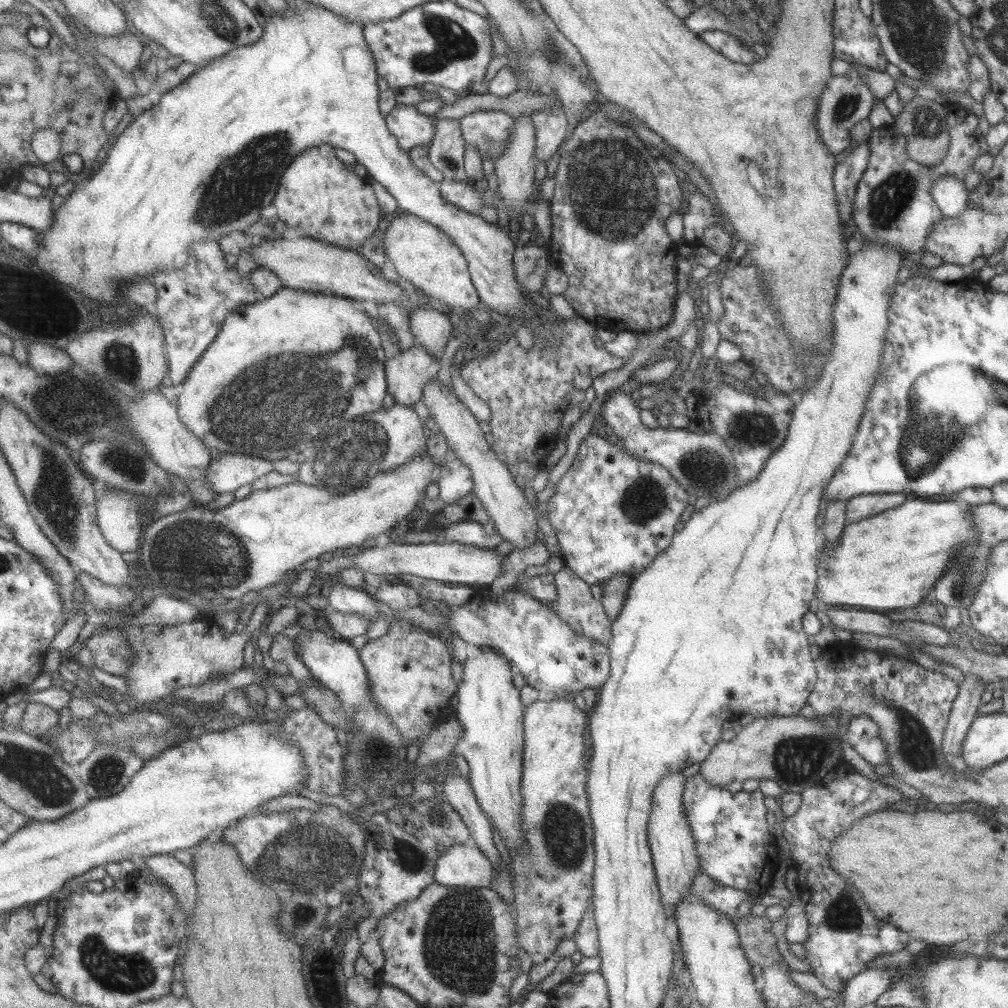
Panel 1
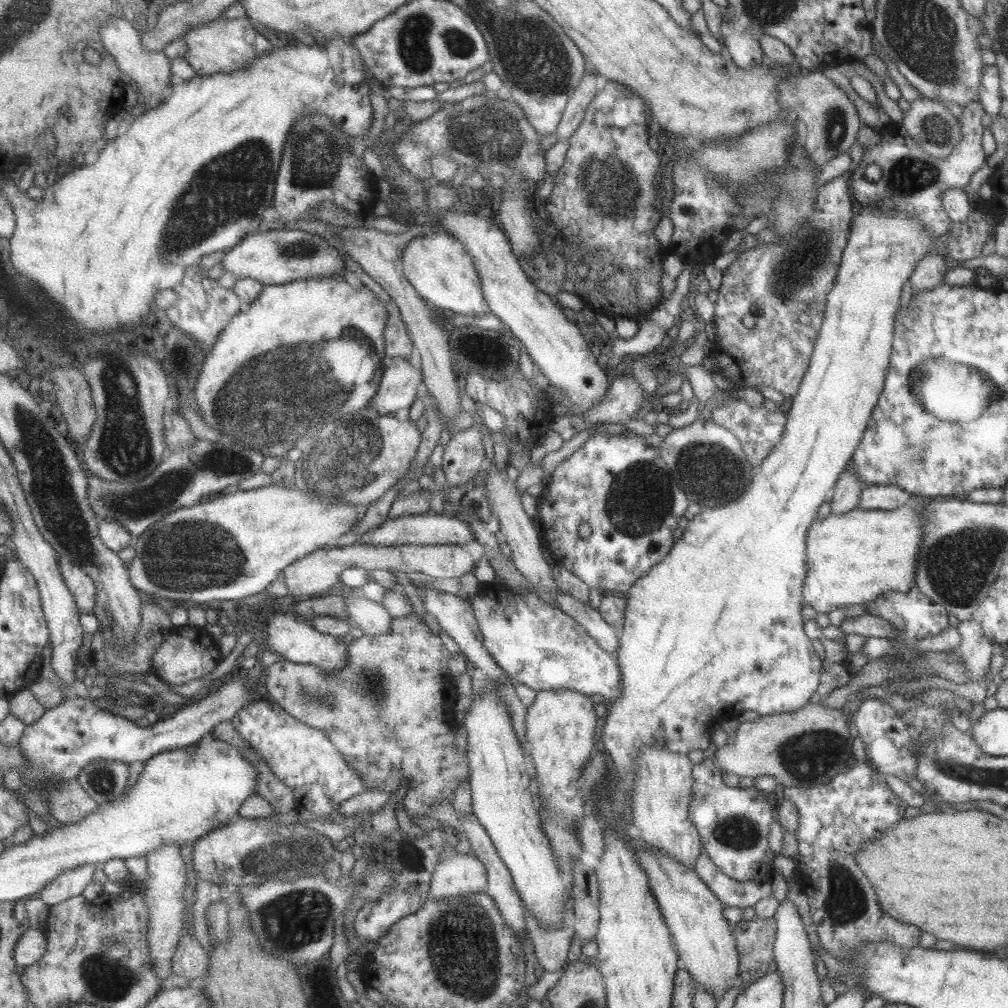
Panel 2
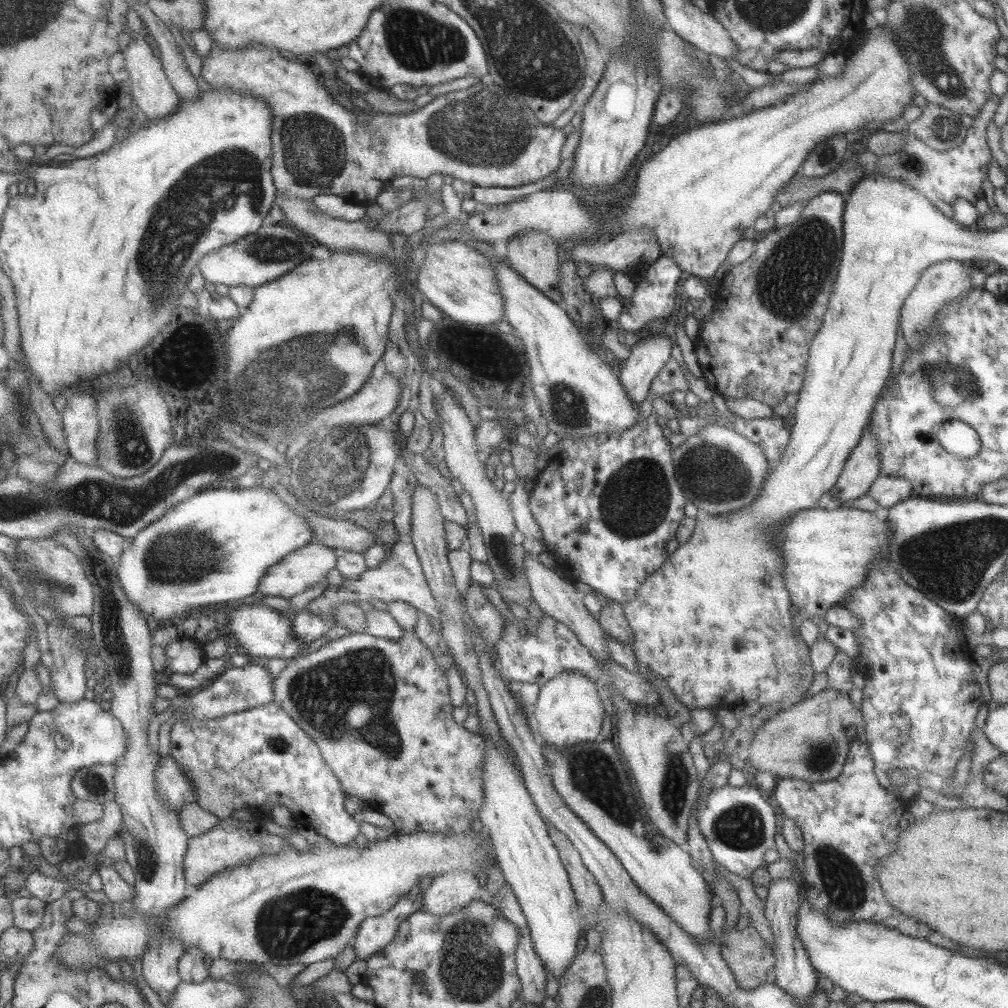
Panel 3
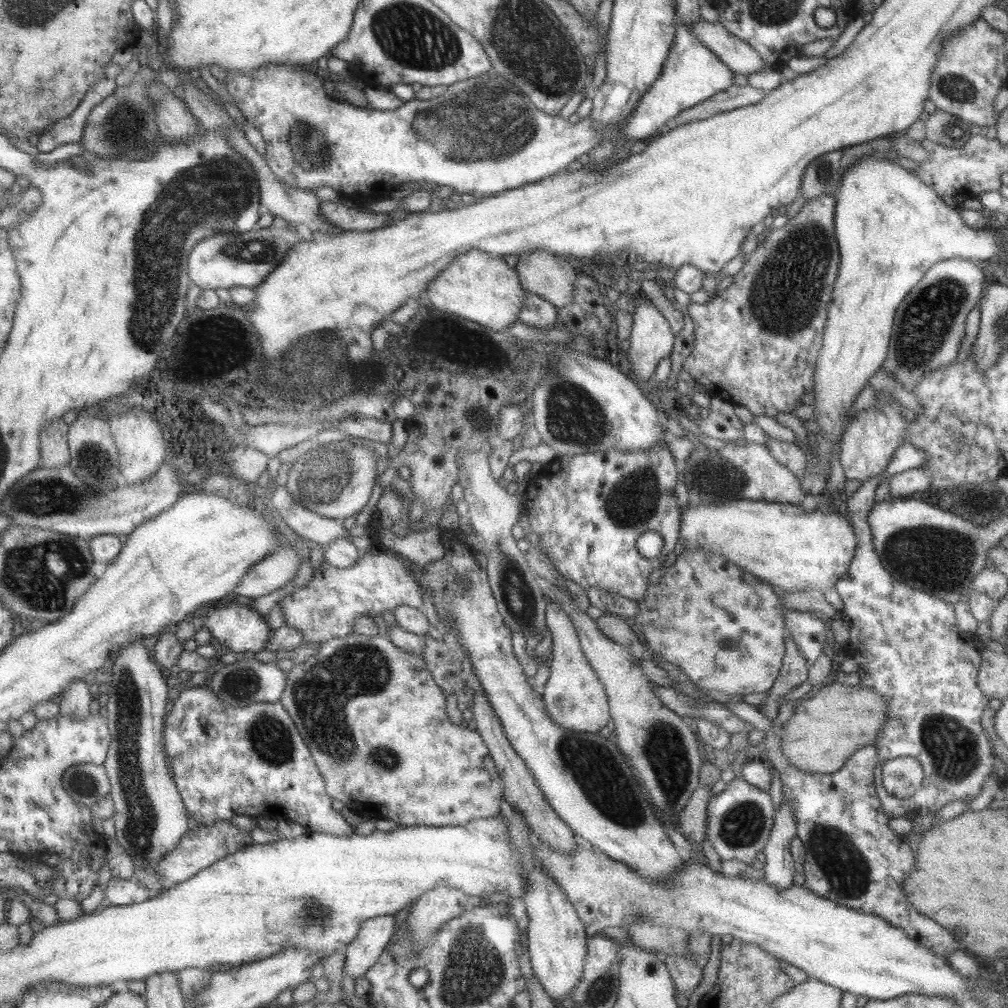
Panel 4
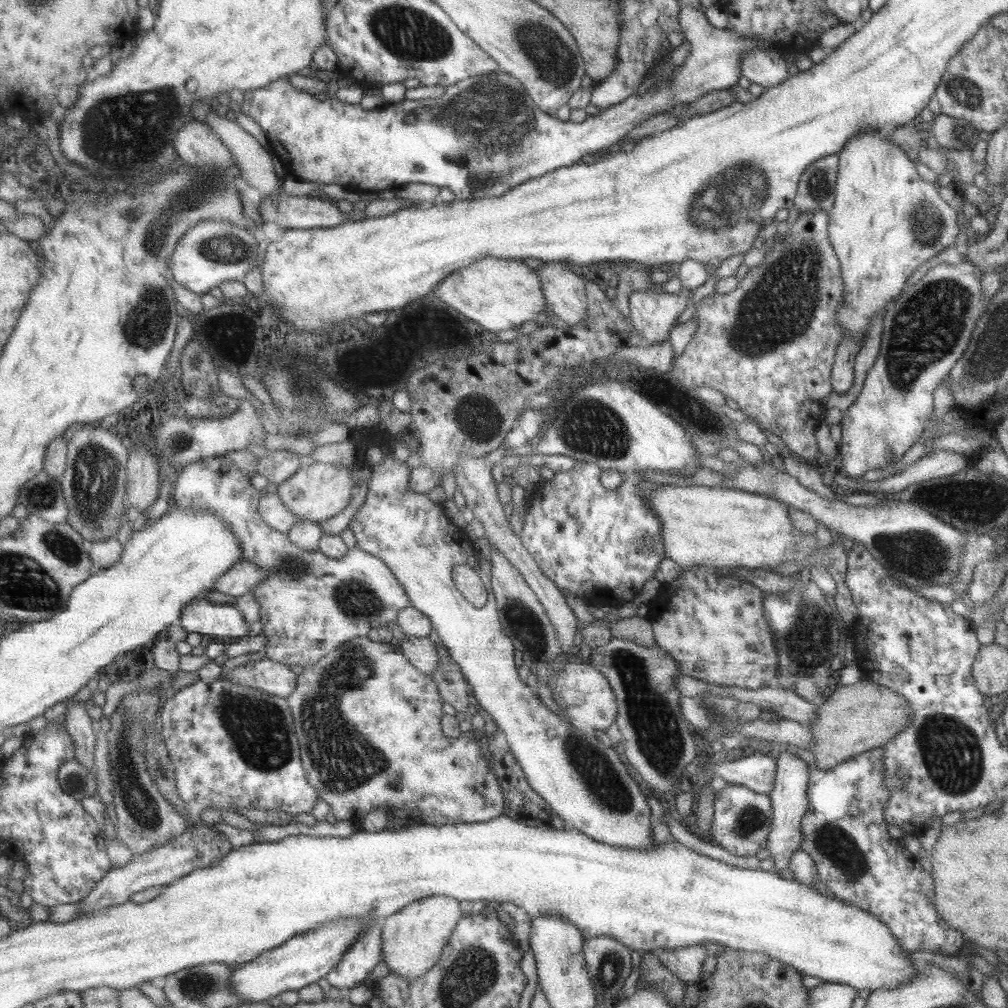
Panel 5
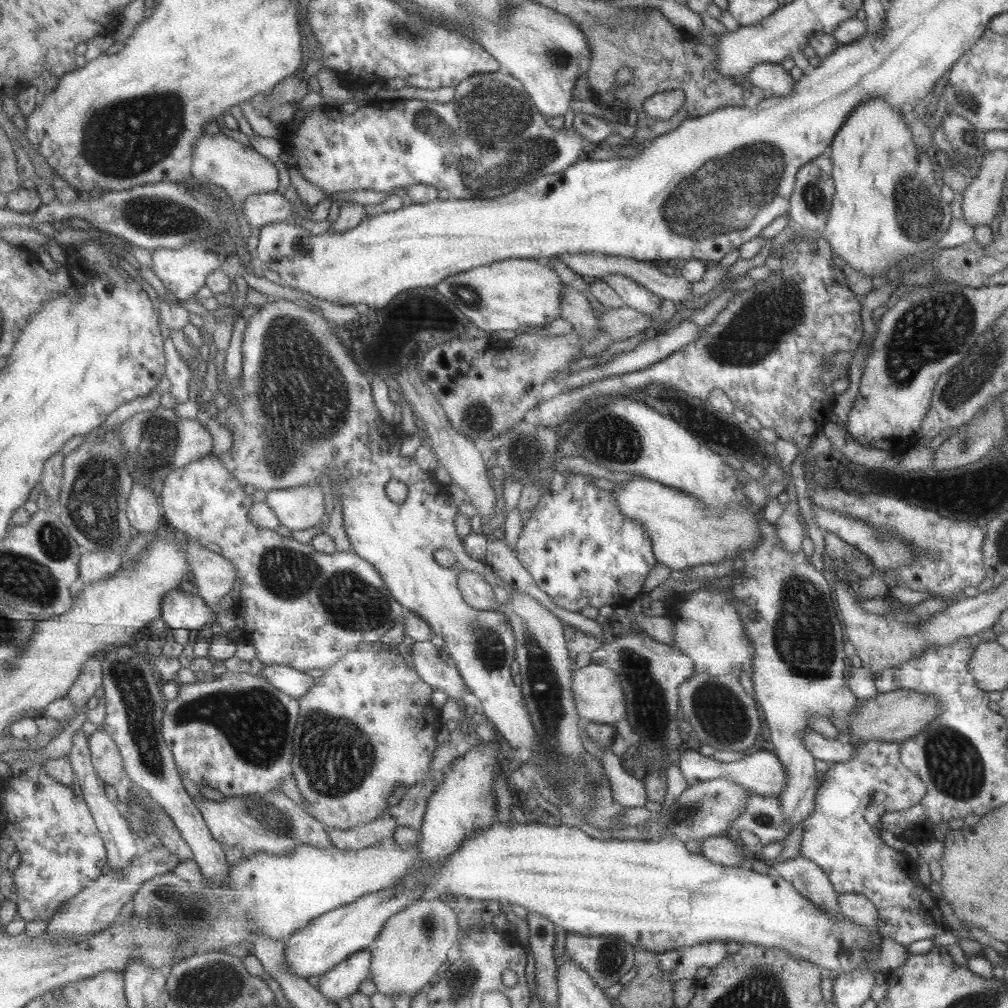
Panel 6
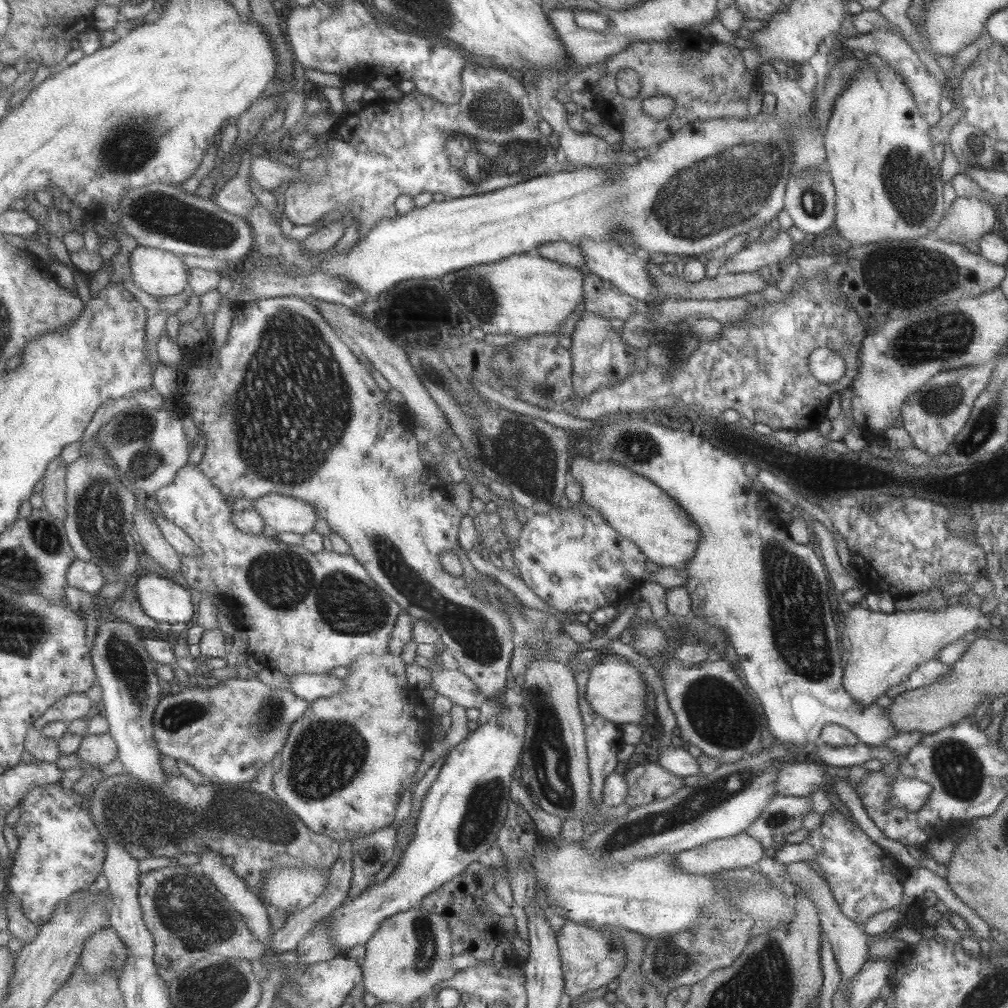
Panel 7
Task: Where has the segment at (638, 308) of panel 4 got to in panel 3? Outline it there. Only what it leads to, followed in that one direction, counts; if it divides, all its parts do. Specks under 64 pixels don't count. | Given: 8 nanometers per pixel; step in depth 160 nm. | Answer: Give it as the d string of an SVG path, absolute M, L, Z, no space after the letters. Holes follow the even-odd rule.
M662 333L651 334L641 338L633 346L630 346L629 356L619 370L619 380L625 389L625 394L629 396L631 402L638 406L646 398L652 378L659 372L659 369L670 359L672 342L667 335Z

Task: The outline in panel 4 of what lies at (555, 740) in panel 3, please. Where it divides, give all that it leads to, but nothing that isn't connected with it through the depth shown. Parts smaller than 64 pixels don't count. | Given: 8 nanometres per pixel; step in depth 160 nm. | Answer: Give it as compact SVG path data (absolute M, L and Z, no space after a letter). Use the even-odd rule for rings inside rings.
M544 598L544 603L545 622L552 640L549 664L547 664L550 673L544 690L540 694L544 709L551 720L565 730L597 733L610 718L603 684L599 682L599 678L596 678L595 672L583 656L576 628L568 614L564 613L555 601L547 601Z

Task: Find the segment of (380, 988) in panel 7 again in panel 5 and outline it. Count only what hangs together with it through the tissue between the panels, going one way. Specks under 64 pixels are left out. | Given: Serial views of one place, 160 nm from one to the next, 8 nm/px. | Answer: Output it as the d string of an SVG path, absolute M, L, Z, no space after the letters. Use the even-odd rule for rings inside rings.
M445 895L421 898L403 911L386 918L383 927L383 955L388 972L401 978L422 977L439 960L455 925L463 918L458 900Z

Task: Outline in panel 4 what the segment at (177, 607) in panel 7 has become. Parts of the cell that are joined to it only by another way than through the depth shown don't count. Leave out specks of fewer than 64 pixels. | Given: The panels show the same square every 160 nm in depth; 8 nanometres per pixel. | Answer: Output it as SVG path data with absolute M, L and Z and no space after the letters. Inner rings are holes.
M223 602L223 606L217 606L217 604L209 606L201 619L204 621L203 626L210 631L213 640L218 645L226 645L233 652L261 652L275 630L269 627L265 617L251 605L235 604L235 602L231 602L231 604Z

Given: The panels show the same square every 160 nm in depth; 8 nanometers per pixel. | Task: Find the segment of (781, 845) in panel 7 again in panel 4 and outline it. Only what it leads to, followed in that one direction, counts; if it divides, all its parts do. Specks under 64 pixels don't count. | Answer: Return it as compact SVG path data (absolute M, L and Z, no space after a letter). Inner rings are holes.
M744 701L725 702L725 706L764 734L766 755L779 772L782 794L792 804L796 837L805 849L805 862L798 867L805 875L803 886L839 906L883 918L937 957L947 958L957 950L957 940L937 922L909 906L903 896L901 882L913 870L913 847L912 842L887 827L891 818L881 810L874 789L877 749L869 744L860 746L833 774L808 773L796 769L780 752L780 727L772 727L755 706Z

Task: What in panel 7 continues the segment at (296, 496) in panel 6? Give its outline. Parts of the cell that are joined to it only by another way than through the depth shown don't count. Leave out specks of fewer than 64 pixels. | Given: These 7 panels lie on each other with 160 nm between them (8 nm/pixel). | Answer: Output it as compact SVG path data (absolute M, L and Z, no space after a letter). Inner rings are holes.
M275 492L256 499L253 508L264 518L266 526L271 526L277 534L305 536L315 531L315 522L319 520L318 511L311 503Z

